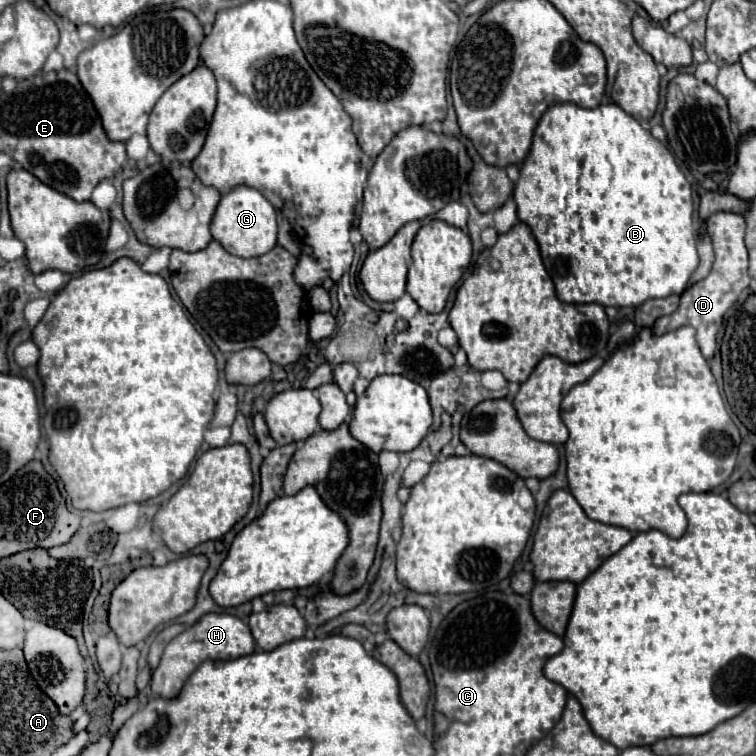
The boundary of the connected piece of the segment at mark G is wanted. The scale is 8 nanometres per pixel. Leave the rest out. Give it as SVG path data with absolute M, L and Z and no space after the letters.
M236 187L220 199L210 229L212 237L228 253L238 257L258 257L276 247L276 209L260 191L252 187Z

